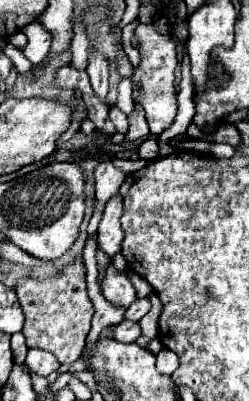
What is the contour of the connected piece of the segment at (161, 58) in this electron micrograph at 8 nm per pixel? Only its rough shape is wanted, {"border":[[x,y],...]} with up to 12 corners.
{"border":[[138,23],[132,75],[150,133],[176,117],[176,43]]}

